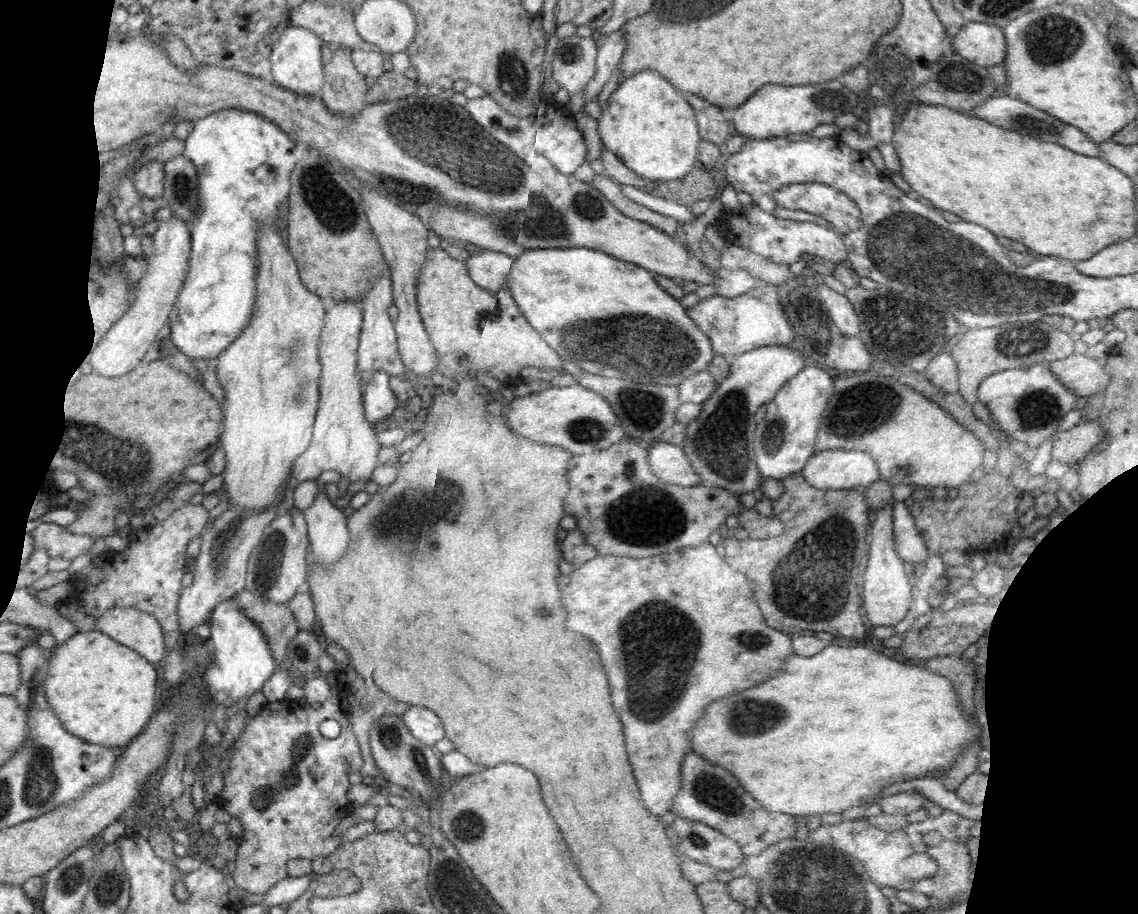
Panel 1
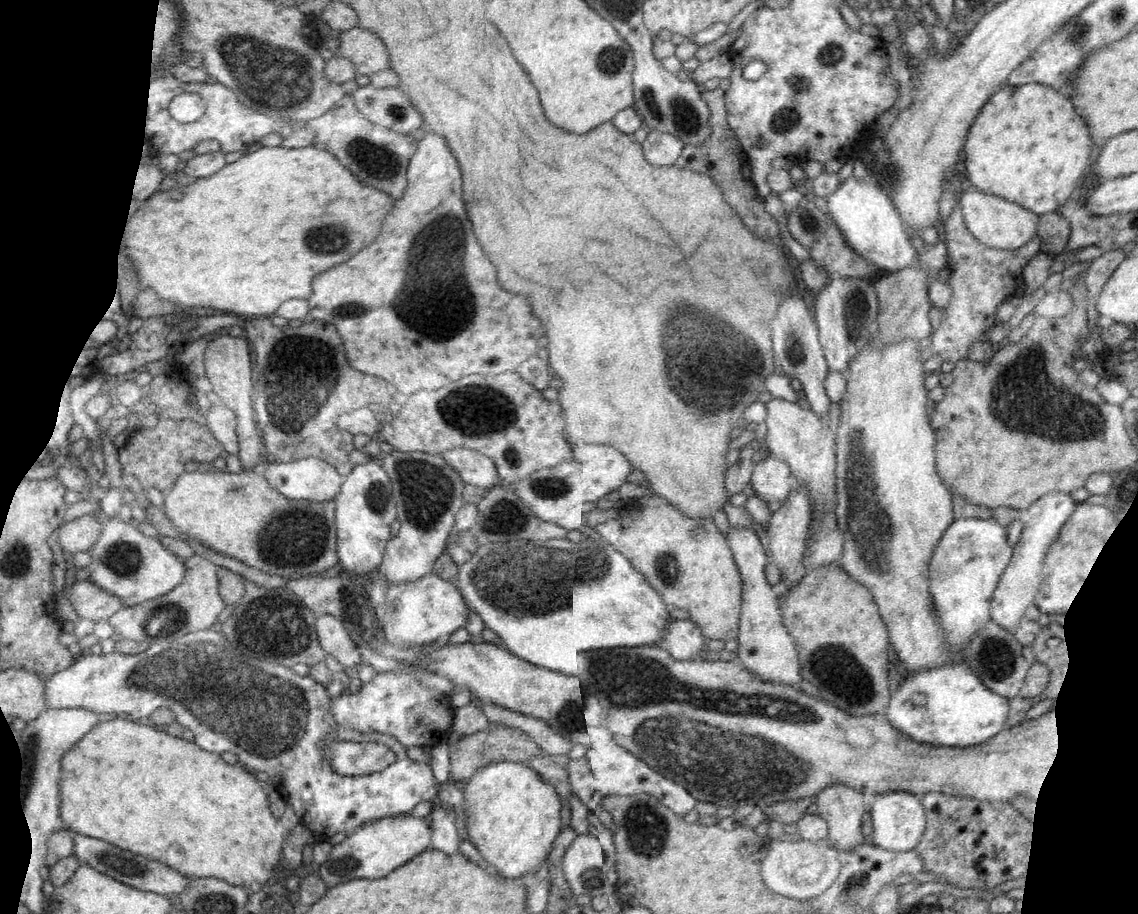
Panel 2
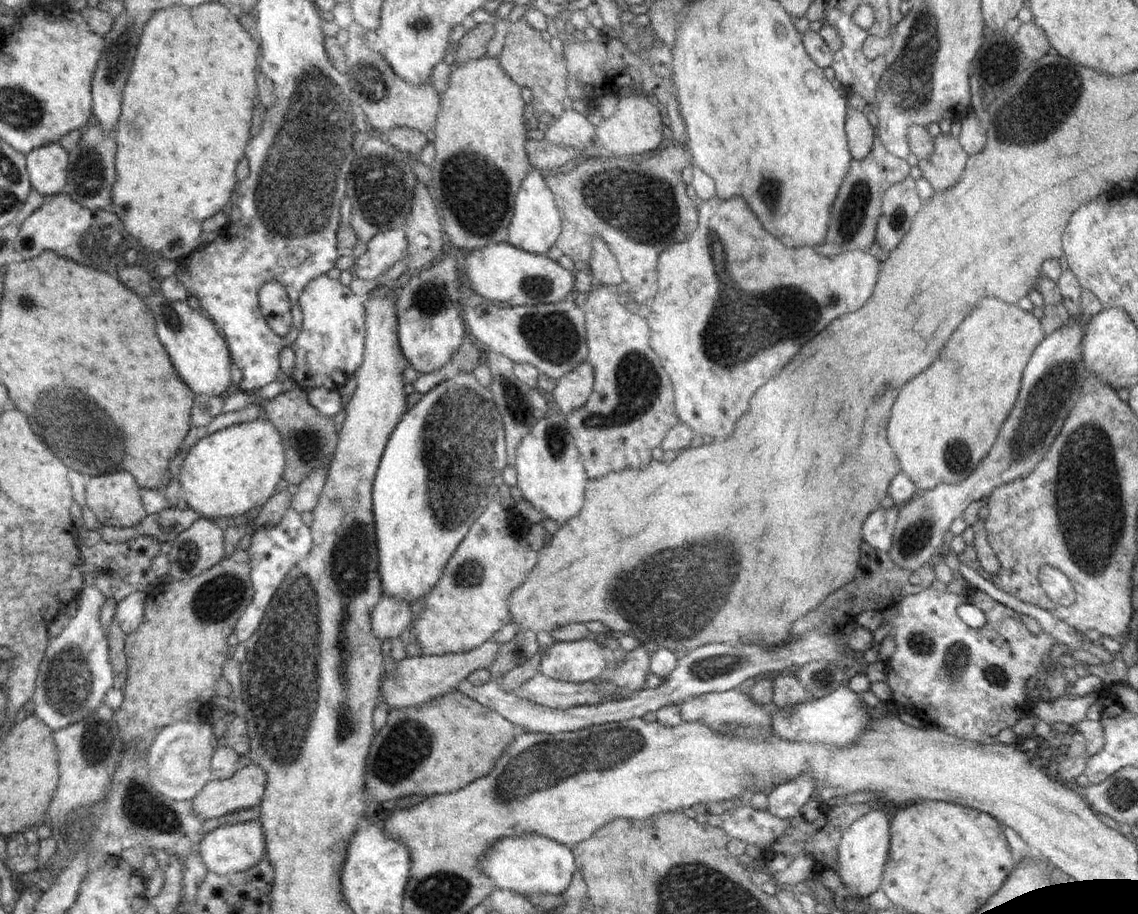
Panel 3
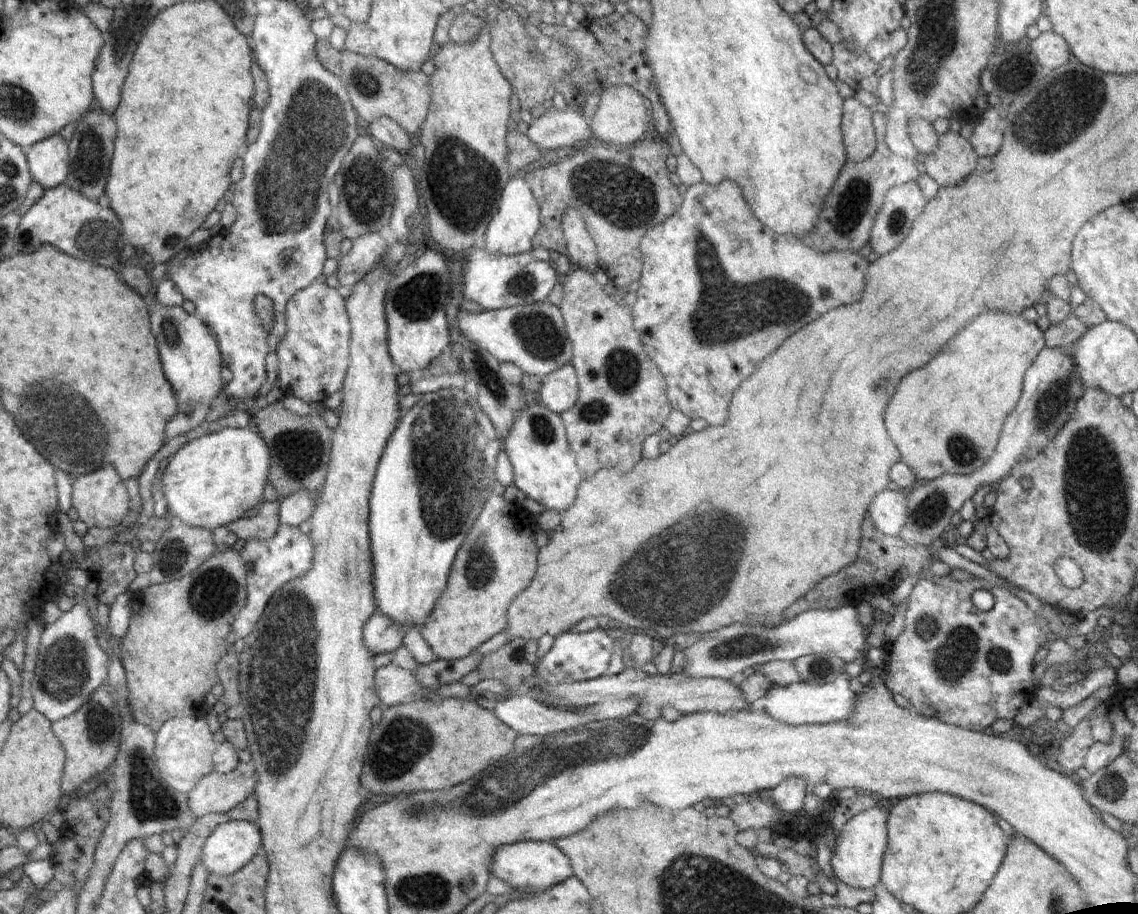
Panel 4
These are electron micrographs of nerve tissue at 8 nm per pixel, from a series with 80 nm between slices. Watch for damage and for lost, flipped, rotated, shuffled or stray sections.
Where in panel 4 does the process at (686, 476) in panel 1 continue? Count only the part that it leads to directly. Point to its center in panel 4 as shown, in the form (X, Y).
(559, 391)

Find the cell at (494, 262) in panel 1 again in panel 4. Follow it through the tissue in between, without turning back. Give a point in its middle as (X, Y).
(382, 635)

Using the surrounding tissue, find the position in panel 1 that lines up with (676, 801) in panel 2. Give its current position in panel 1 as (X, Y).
(487, 112)

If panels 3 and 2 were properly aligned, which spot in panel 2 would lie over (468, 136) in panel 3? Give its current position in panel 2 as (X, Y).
(231, 528)

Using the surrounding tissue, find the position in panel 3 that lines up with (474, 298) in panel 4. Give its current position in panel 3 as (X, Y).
(496, 299)

